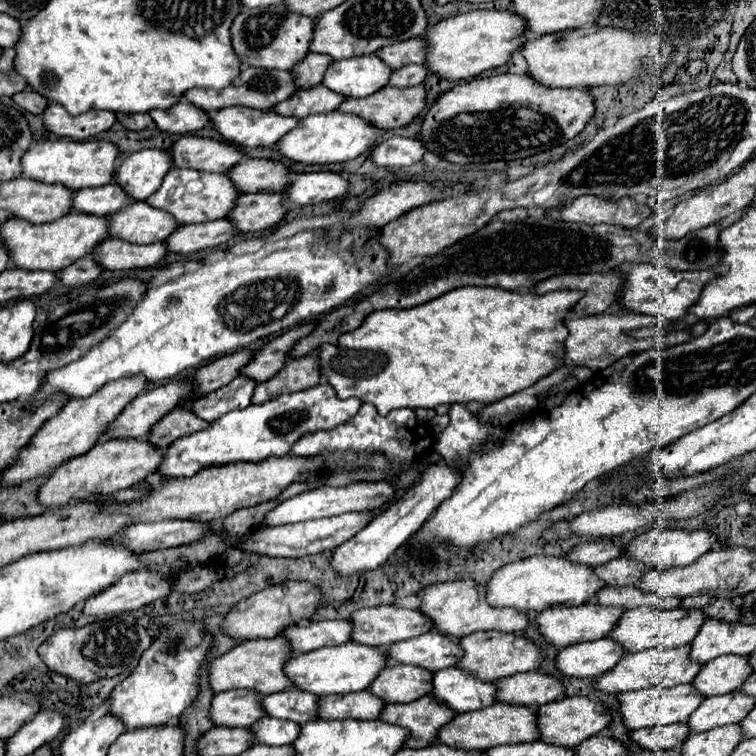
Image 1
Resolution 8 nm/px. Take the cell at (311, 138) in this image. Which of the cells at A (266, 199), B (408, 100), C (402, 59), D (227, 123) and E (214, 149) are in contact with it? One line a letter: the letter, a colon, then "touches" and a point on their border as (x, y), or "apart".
A: apart
B: touches (358, 116)
C: apart
D: touches (287, 132)
E: apart

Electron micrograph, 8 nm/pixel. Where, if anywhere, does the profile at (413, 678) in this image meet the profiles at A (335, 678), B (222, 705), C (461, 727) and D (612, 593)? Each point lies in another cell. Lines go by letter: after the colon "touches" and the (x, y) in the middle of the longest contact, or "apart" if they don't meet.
A: touches (376, 675)
B: apart
C: apart
D: apart

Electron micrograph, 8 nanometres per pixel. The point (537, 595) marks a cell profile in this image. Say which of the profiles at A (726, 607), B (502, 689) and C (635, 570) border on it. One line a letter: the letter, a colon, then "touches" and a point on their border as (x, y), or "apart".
A: apart
B: apart
C: touches (598, 577)

